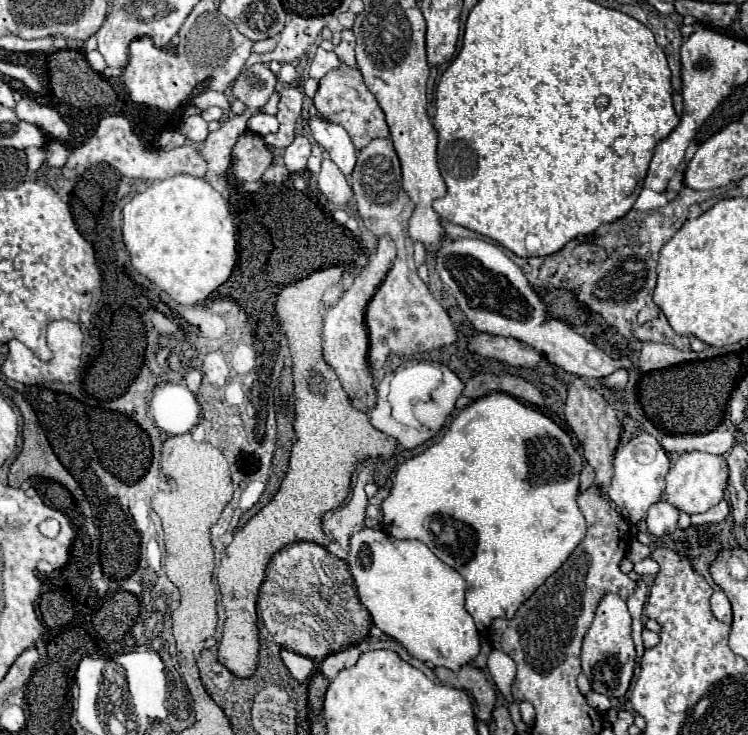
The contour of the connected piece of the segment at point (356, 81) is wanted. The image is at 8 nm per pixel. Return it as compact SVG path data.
M342 64L338 70L328 72L320 80L320 88L314 96L314 104L316 104L316 110L318 110L320 116L324 116L326 120L346 128L346 132L350 134L356 150L364 148L372 138L388 138L390 136L384 112L378 106L374 94L366 88L360 70L354 70L346 64Z

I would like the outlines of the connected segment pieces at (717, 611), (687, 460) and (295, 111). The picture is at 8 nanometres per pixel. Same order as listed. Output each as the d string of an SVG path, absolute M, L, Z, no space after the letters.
M716 590L710 598L710 608L712 608L712 614L724 622L724 624L732 624L732 606L726 598L726 594L722 590Z
M686 452L680 454L680 458L672 464L668 476L666 476L666 500L686 514L698 514L706 512L712 506L716 506L724 498L728 482L728 464L724 456L712 456L706 452Z
M296 88L280 90L280 102L278 102L278 112L276 114L279 130L276 134L264 136L268 146L282 152L286 146L292 144L294 134L296 134L294 132L296 130L296 120L301 116L303 101L302 94Z

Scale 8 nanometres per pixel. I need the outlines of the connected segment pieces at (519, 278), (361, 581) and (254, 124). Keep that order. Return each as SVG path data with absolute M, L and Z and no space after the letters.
M446 240L436 256L436 270L448 290L458 300L460 310L468 316L476 330L512 336L526 344L532 344L544 358L580 378L604 378L616 368L630 369L632 361L625 357L614 360L596 344L576 334L560 320L546 320L546 308L536 292L530 288L522 270L496 246L484 240Z
M362 528L350 538L348 566L360 602L370 612L374 624L402 642L414 658L458 670L478 656L478 630L464 608L466 582L424 542L396 540L382 530Z
M256 114L254 118L250 118L250 130L252 132L258 132L258 134L268 134L268 132L274 132L274 126L272 126L274 118L268 116L268 114Z

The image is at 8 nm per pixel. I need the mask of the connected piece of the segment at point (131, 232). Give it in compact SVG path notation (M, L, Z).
M176 174L172 178L150 184L122 208L122 236L130 252L132 266L168 292L178 304L200 304L220 284L224 284L236 264L236 228L228 202L204 178Z

